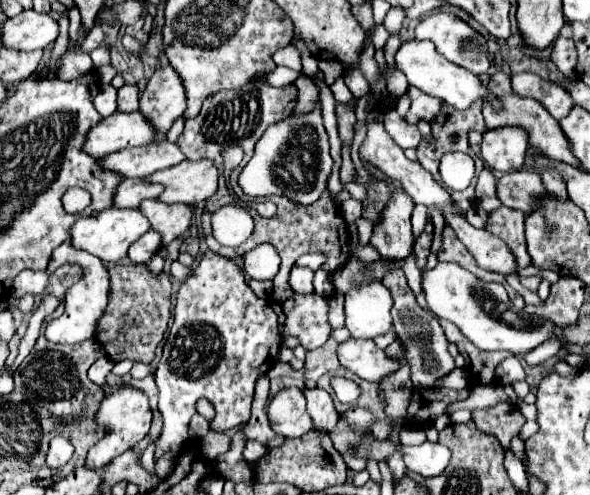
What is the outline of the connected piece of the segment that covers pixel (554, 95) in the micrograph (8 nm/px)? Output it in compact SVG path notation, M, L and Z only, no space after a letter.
M533 72L513 74L511 84L519 96L531 96L531 98L539 100L555 120L561 120L573 108L571 96L559 84L555 84L547 78L541 78Z

